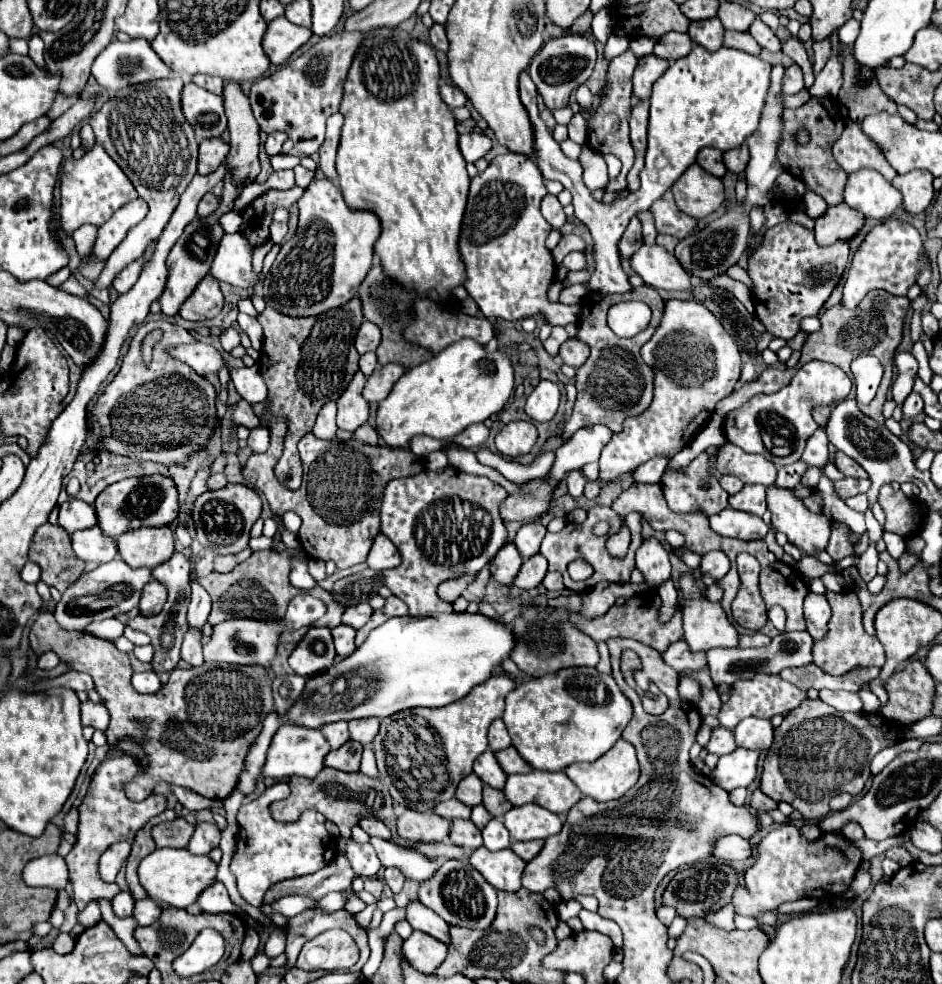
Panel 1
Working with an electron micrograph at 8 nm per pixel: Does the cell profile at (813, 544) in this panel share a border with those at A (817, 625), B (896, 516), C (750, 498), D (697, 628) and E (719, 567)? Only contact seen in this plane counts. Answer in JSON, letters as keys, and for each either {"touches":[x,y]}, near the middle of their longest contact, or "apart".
{"A":"apart","B":"apart","C":{"touches":[765,498]},"D":"apart","E":"apart"}

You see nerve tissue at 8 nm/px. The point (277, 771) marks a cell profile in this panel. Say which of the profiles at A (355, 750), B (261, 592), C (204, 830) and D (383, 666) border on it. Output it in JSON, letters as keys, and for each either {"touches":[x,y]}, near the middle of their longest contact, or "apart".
{"A":{"touches":[325,756]},"B":"apart","C":"apart","D":{"touches":[301,724]}}

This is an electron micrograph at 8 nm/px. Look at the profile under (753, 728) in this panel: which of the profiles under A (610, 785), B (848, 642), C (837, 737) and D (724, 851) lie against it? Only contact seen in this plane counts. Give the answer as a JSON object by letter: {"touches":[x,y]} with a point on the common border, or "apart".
{"A":"apart","B":"apart","C":{"touches":[773,738]},"D":"apart"}

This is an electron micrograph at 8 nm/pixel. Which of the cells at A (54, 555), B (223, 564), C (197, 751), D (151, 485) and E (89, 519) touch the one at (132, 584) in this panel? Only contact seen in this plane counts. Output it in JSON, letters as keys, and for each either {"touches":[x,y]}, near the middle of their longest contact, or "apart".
{"A":{"touches":[72,582]},"B":"apart","C":{"touches":[65,628]},"D":"apart","E":"apart"}

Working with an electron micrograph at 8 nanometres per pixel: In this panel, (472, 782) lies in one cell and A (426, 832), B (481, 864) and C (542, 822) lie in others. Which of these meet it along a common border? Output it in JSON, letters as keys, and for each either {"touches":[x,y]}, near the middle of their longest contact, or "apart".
{"A":"apart","B":"apart","C":"apart"}

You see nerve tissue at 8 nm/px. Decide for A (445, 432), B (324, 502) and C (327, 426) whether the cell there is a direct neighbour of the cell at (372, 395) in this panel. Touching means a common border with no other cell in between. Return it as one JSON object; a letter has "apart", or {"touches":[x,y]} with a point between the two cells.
{"A":{"touches":[392,387]},"B":"apart","C":"apart"}

